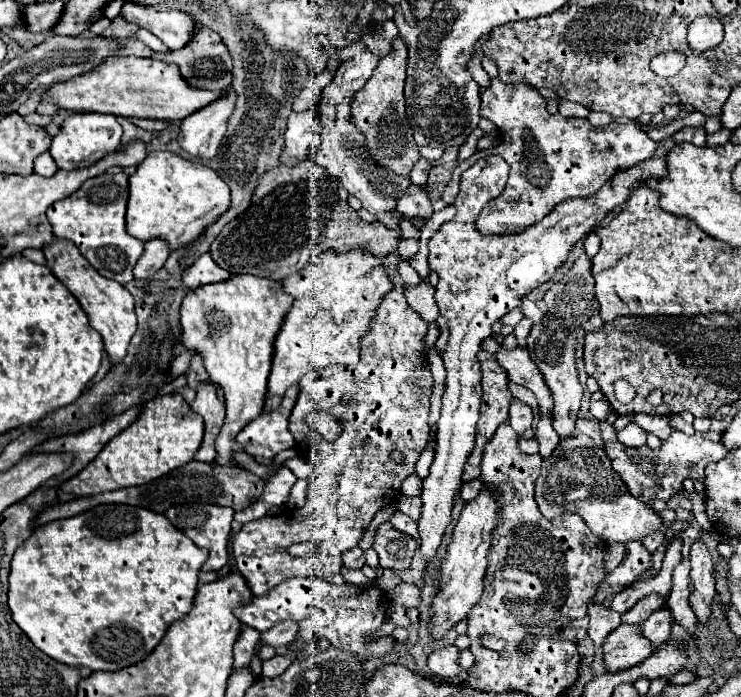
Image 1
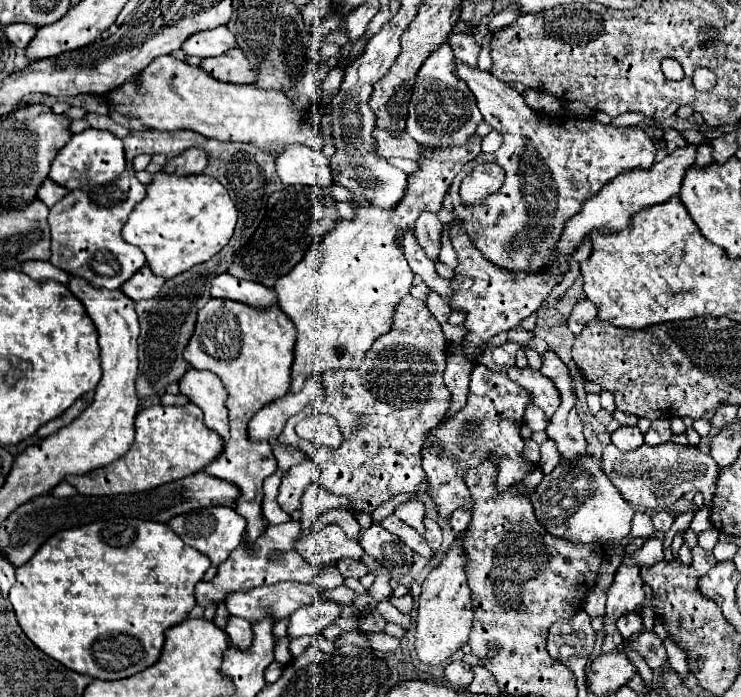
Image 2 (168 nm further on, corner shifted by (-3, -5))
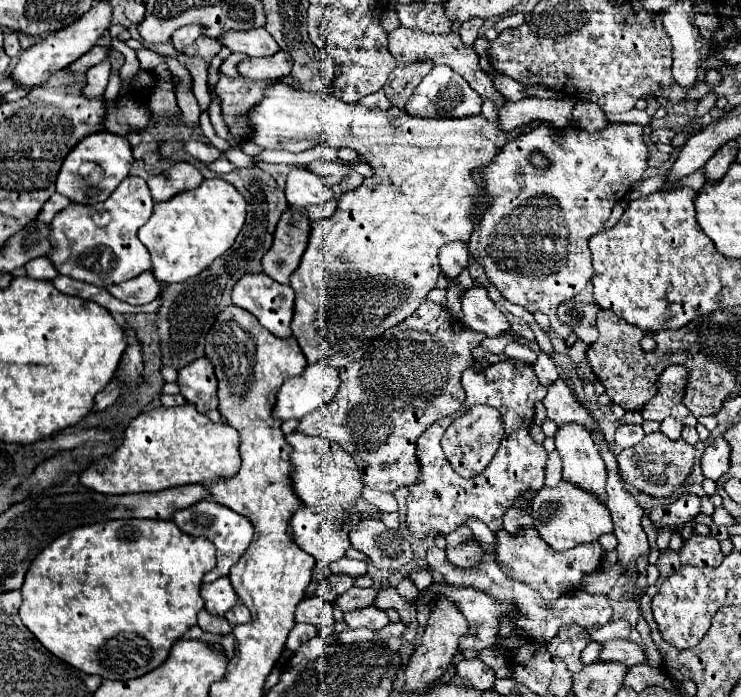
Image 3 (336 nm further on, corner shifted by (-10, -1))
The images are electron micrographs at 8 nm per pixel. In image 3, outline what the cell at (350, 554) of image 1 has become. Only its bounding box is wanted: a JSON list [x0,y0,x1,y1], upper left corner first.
[328,559,366,577]

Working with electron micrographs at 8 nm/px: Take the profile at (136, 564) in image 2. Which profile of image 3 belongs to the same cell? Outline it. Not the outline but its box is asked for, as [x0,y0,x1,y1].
[20,521,216,681]

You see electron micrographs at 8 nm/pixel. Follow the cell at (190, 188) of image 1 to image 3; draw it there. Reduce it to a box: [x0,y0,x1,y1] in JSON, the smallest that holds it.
[138,179,246,283]

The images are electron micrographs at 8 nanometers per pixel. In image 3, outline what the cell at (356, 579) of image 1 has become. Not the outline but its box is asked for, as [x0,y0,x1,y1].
[316,575,354,603]

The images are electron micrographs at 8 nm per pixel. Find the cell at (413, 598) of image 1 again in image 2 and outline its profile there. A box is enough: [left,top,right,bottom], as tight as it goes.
[389,593,413,613]

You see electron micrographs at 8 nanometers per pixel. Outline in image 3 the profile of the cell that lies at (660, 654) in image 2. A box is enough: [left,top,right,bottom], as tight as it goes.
[600,641,646,667]

